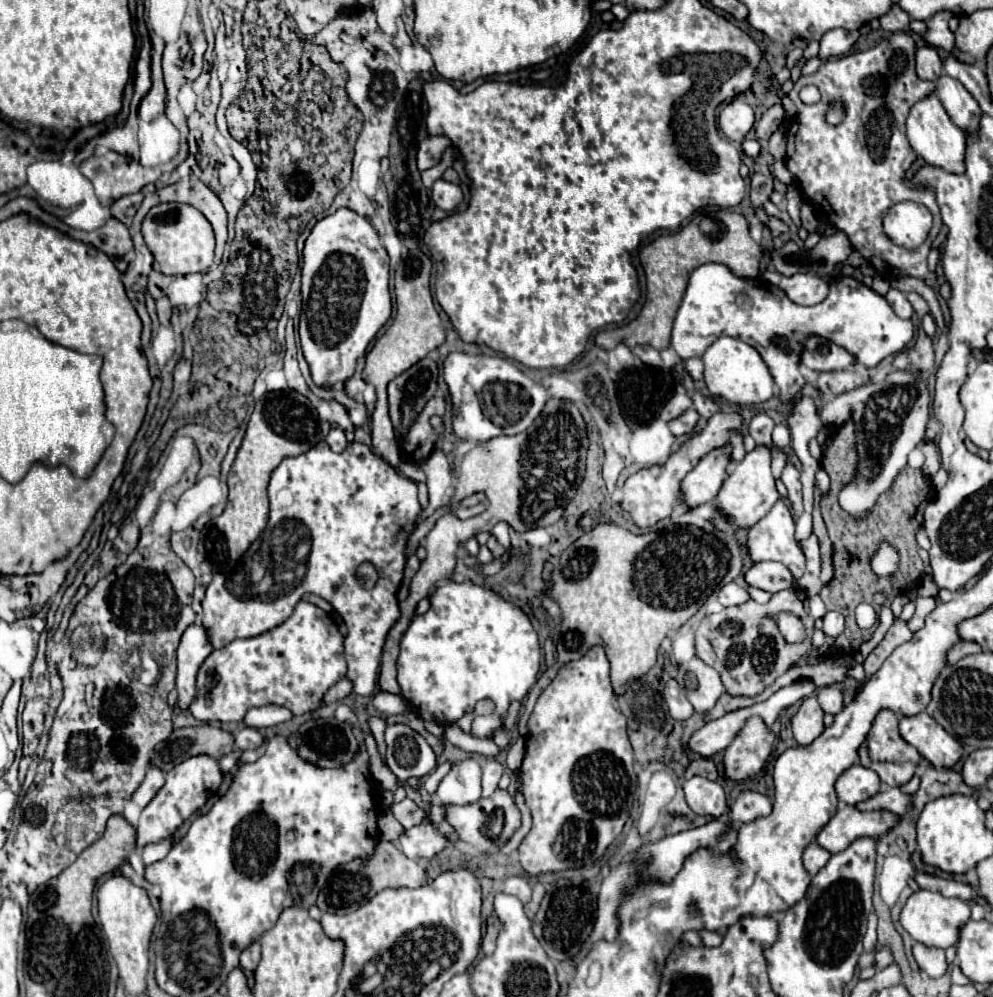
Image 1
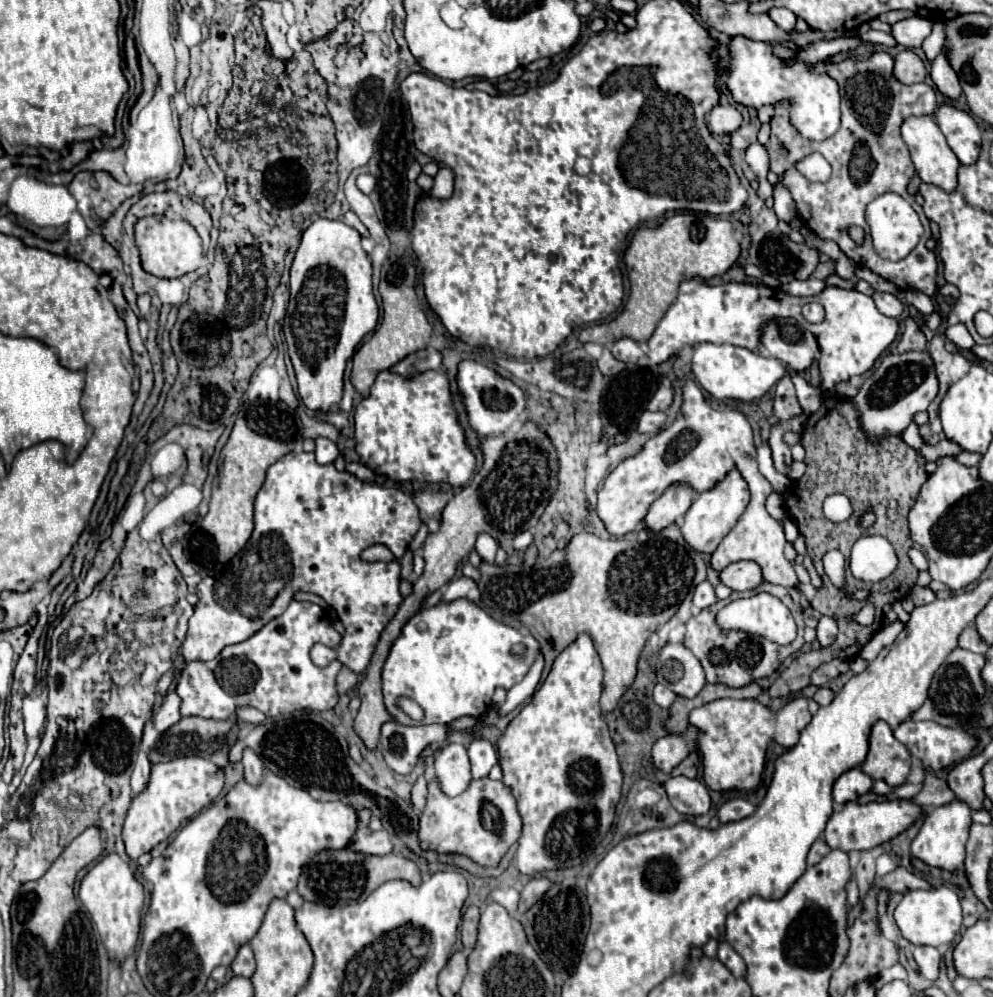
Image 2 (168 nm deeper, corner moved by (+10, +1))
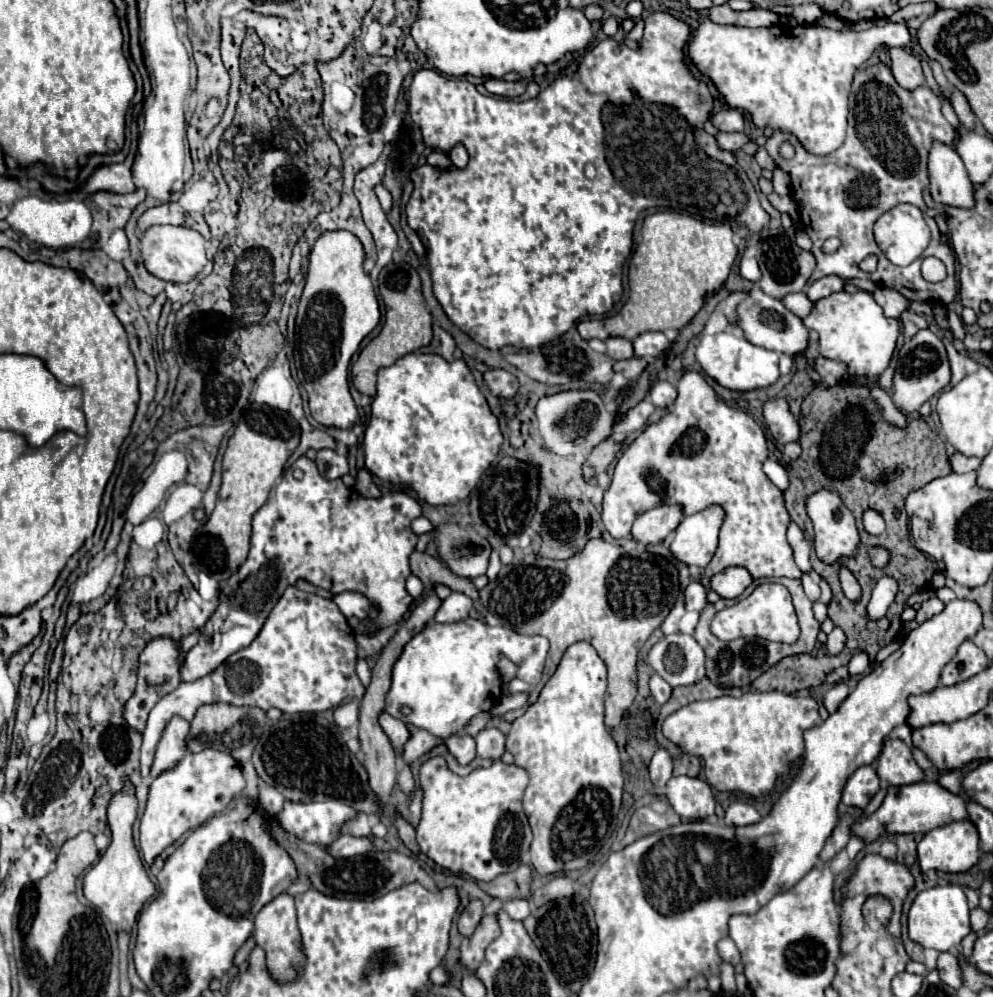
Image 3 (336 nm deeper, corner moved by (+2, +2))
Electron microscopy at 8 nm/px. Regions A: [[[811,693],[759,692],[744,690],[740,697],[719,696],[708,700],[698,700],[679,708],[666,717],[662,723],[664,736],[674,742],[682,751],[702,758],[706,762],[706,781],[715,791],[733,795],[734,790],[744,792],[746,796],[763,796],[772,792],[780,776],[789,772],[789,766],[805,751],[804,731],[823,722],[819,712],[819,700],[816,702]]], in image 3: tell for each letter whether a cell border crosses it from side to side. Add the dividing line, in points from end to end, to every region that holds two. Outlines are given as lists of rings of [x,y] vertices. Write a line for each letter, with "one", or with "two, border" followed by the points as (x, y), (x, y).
A: one

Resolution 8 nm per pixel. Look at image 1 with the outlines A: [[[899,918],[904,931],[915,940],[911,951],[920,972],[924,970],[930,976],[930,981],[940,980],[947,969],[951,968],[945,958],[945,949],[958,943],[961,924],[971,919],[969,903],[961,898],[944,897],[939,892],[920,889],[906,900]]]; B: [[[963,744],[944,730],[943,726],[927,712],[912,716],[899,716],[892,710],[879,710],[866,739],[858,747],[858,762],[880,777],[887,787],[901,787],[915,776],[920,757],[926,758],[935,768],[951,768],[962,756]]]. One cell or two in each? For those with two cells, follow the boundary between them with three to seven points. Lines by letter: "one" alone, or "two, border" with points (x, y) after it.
A: two, border (915, 942), (920, 941), (926, 945), (944, 949)
B: two, border (900, 716), (898, 718), (899, 733), (921, 755)

